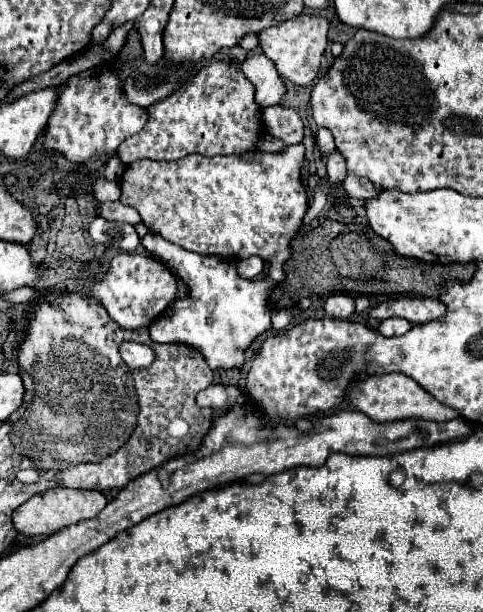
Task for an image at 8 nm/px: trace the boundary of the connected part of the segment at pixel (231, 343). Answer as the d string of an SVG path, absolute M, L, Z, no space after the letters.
M147 233L141 239L143 247L161 263L165 263L183 283L189 285L191 297L175 301L153 325L149 327L151 339L159 343L185 343L195 347L211 369L241 367L243 351L253 339L271 327L269 295L277 287L277 281L267 279L243 279L237 273L237 263L225 257L199 255L187 251L157 233Z

